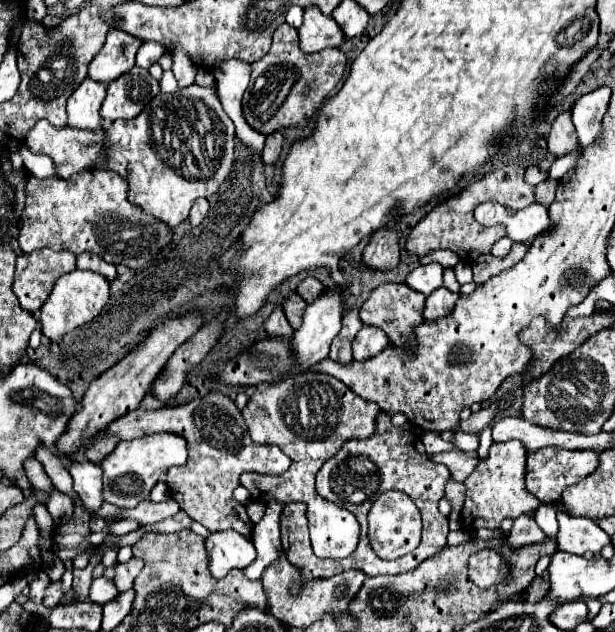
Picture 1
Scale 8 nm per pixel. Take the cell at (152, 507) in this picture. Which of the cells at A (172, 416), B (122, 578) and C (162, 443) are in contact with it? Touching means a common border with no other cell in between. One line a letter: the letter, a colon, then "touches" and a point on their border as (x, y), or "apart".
A: touches (176, 501)
B: apart
C: touches (125, 507)

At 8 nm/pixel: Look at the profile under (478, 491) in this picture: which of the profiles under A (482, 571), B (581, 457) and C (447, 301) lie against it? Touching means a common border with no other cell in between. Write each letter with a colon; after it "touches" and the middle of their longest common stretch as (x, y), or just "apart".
A: apart
B: touches (525, 482)
C: apart

